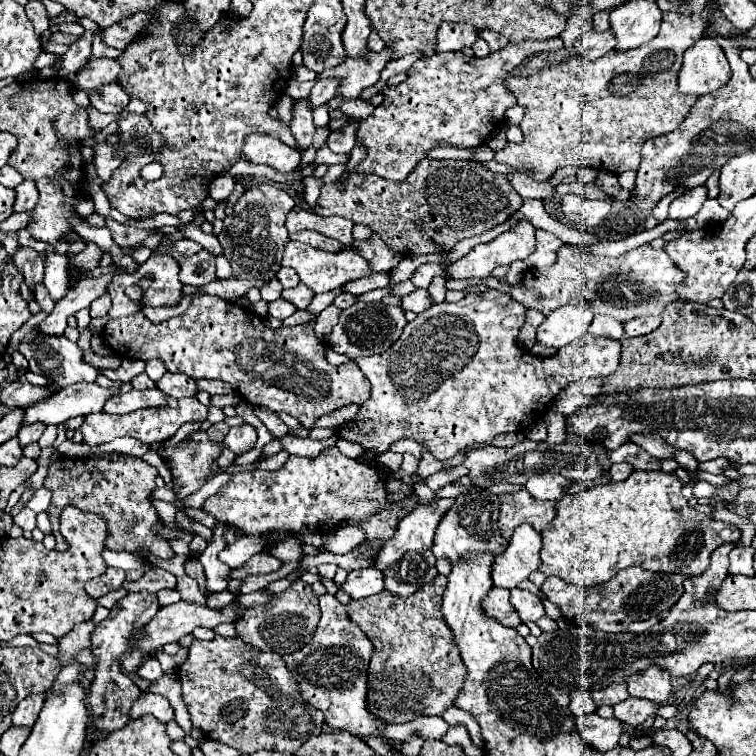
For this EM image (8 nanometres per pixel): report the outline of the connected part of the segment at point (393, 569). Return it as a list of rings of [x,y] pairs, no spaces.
[[[438,499],[434,509],[428,509],[424,505],[420,505],[414,513],[410,513],[408,517],[404,517],[398,525],[398,533],[394,535],[394,539],[390,539],[378,559],[376,559],[376,569],[382,571],[384,575],[384,589],[398,595],[398,597],[410,597],[414,595],[422,585],[430,583],[436,579],[438,571],[436,571],[436,557],[432,553],[432,543],[434,543],[434,531],[436,525],[440,523],[442,515],[446,513],[446,509],[452,505],[452,499]]]

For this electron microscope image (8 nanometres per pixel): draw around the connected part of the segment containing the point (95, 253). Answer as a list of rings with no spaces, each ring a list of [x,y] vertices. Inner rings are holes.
[[[86,241],[86,249],[84,249],[82,253],[78,253],[78,255],[72,255],[72,257],[70,257],[70,269],[72,269],[72,265],[82,267],[82,269],[86,269],[86,271],[96,269],[98,263],[100,263],[100,257],[102,257],[102,251],[98,249],[98,245]]]

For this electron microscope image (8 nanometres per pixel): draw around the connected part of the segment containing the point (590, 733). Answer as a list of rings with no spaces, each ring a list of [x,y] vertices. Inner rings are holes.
[[[584,715],[578,717],[578,731],[582,735],[582,741],[598,751],[608,751],[618,745],[618,739],[622,735],[622,721],[618,719],[602,719],[600,715]]]

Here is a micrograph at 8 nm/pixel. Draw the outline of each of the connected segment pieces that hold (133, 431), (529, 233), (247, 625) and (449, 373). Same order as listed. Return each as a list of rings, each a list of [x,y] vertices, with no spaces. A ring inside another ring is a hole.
[[[186,397],[180,399],[180,405],[176,409],[162,405],[162,407],[150,407],[150,409],[140,409],[134,411],[130,415],[106,415],[106,413],[90,413],[84,417],[84,423],[80,427],[82,435],[84,435],[84,443],[90,447],[98,447],[104,443],[110,443],[116,437],[134,437],[146,445],[154,445],[154,443],[162,443],[166,439],[170,439],[184,423],[202,423],[206,421],[208,415],[208,407],[202,405],[196,397]]]
[[[520,221],[508,233],[498,235],[490,243],[476,245],[468,255],[454,261],[448,267],[452,279],[482,279],[490,277],[492,269],[498,265],[510,265],[512,261],[526,259],[534,251],[534,231],[536,227],[530,221]]]
[[[296,581],[290,589],[278,593],[278,601],[274,601],[274,605],[266,605],[262,609],[250,609],[250,613],[246,613],[242,621],[238,619],[234,623],[234,629],[244,643],[258,647],[262,651],[286,655],[302,649],[312,639],[318,621],[320,621],[318,595],[312,591],[310,583]]]
[[[488,289],[486,293],[468,293],[464,299],[456,301],[456,303],[438,303],[438,305],[432,305],[430,309],[422,311],[420,315],[416,315],[414,321],[410,321],[406,327],[404,327],[404,333],[400,335],[400,339],[386,351],[386,353],[380,353],[380,355],[368,355],[368,357],[358,357],[356,359],[356,365],[362,369],[362,373],[370,379],[370,385],[372,385],[372,393],[370,393],[370,399],[360,405],[360,413],[358,417],[348,423],[346,427],[342,427],[338,431],[338,437],[342,439],[348,439],[348,441],[356,441],[364,447],[364,451],[368,449],[374,449],[378,453],[386,453],[390,449],[390,445],[398,439],[416,439],[416,441],[426,441],[432,455],[436,459],[450,459],[456,455],[456,451],[464,449],[464,447],[472,447],[476,443],[492,443],[492,439],[496,435],[502,435],[502,433],[524,433],[532,423],[536,423],[538,419],[542,419],[542,415],[546,413],[548,409],[548,403],[566,387],[570,385],[572,381],[580,381],[580,379],[590,379],[590,377],[608,377],[612,375],[618,365],[620,365],[620,355],[622,355],[622,345],[620,341],[616,339],[610,339],[610,337],[596,337],[592,333],[586,333],[584,337],[576,339],[574,343],[566,345],[566,347],[560,348],[560,351],[556,355],[550,358],[540,358],[532,356],[525,352],[520,345],[518,345],[518,335],[520,335],[520,329],[526,321],[526,309],[514,301],[508,293],[502,293],[498,289]]]

